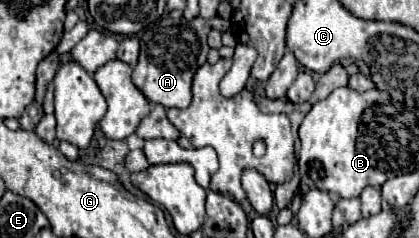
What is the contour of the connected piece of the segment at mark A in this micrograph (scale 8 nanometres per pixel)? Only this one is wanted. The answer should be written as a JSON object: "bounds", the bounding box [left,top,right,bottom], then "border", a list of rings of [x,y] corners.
{"bounds":[133,16,231,110],"border":[[[167,16],[141,34],[141,54],[139,64],[133,70],[133,84],[145,94],[151,104],[161,104],[167,110],[187,108],[191,104],[191,78],[193,72],[207,60],[207,34],[211,28],[227,32],[231,28],[231,22],[219,16],[209,20],[197,16],[191,22],[185,18],[173,20]]]}

